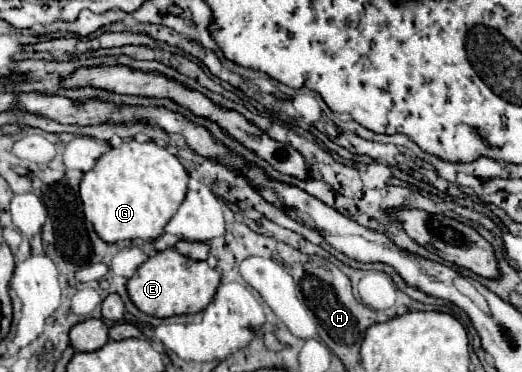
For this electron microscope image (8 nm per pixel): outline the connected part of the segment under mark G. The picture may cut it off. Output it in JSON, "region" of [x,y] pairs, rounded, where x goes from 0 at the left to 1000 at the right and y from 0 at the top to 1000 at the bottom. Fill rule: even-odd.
{"region":[[[236,382],[228,398],[213,398],[201,409],[178,457],[163,462],[155,484],[155,538],[159,538],[159,570],[163,586],[178,602],[190,640],[205,656],[220,656],[228,645],[301,645],[312,629],[316,602],[328,591],[328,581],[347,554],[354,522],[358,522],[358,462],[347,446],[347,435],[324,414],[316,398],[293,387],[293,382]]]}

